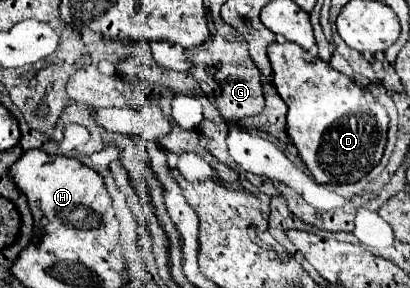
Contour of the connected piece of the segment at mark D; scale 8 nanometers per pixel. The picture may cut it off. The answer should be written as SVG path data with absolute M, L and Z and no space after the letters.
M274 42L268 48L268 56L274 70L274 86L280 92L282 100L288 104L288 136L296 144L306 168L312 172L312 178L318 184L348 184L364 178L382 158L388 134L388 112L382 104L374 100L368 88L356 84L354 78L334 70L328 62L312 58L308 50L294 42Z

